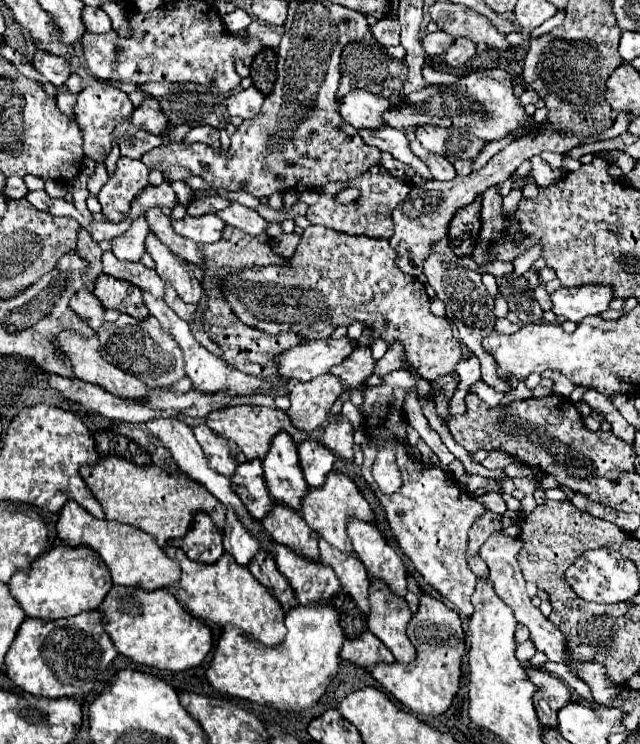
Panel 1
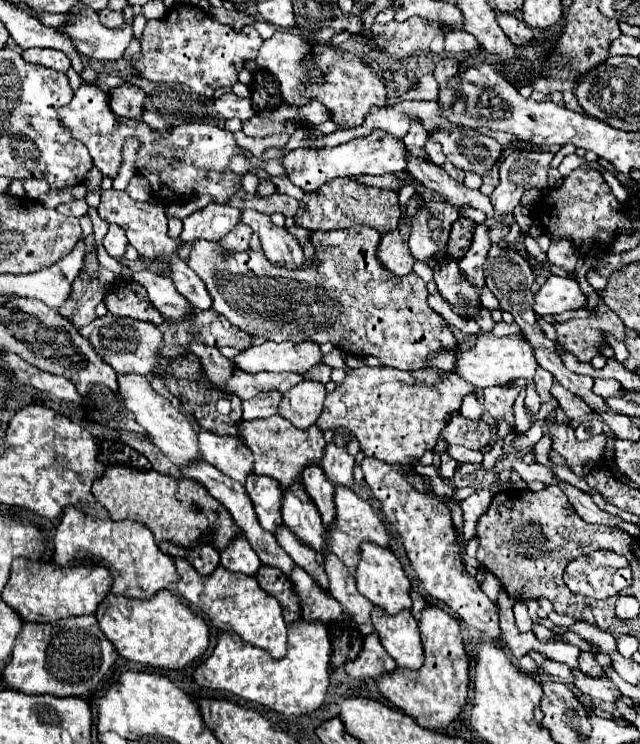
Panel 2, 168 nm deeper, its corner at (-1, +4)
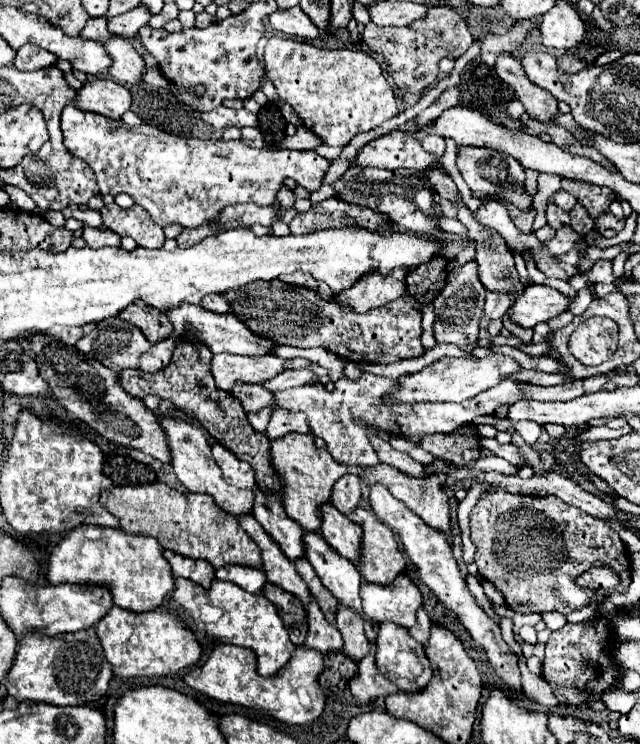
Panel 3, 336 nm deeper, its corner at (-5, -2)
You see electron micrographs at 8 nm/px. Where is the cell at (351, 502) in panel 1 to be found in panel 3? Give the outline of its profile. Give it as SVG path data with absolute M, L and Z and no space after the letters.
M370 514L368 520L362 522L360 564L356 564L360 576L366 582L390 584L404 566L406 558L398 548L394 532Z

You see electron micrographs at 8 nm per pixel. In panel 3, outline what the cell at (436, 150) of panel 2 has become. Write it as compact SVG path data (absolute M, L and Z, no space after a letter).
M426 136L422 140L422 146L424 146L426 152L432 152L434 156L444 154L444 138L440 138L440 136Z

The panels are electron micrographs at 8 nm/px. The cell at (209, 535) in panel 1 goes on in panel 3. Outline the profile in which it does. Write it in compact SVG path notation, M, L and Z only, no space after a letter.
M80 524L80 528L72 528L72 532L68 532L60 544L52 550L50 556L50 568L48 568L48 582L50 584L108 584L112 596L114 596L114 604L132 612L148 612L148 610L156 610L164 598L172 592L174 588L174 576L182 576L182 578L190 578L192 582L204 586L206 590L210 588L210 582L214 580L214 568L212 564L208 564L206 560L192 560L180 554L174 554L172 550L164 550L162 556L162 546L156 538L152 536L144 536L144 534L128 534L122 528L96 528L94 524Z

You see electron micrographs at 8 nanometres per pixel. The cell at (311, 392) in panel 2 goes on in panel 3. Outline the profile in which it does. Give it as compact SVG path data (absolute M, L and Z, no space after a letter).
M276 408L272 412L272 418L270 418L270 424L268 424L268 430L266 430L266 436L270 440L274 438L280 438L288 432L298 432L298 434L308 434L310 428L308 428L308 420L304 416L304 412L288 412L288 410L282 410L282 408Z

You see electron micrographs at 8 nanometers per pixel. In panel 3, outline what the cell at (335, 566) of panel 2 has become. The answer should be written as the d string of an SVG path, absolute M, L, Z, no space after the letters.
M340 604L338 616L336 616L336 626L344 638L344 652L356 660L364 658L370 650L370 642L364 634L364 618L356 616L356 612L352 612L352 608L344 608Z

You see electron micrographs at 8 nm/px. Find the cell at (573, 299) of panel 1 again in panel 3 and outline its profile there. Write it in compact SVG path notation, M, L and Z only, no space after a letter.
M532 284L526 288L526 292L516 300L514 308L508 310L510 318L524 328L534 328L540 322L548 322L554 316L560 316L570 308L570 298L564 296L562 292L542 286L542 284Z

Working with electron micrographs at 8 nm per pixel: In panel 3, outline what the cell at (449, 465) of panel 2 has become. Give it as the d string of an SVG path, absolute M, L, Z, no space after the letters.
M378 464L378 466L366 468L360 478L368 478L370 484L374 484L374 482L386 484L390 488L390 492L398 500L402 500L414 514L418 514L430 526L434 526L442 532L448 532L448 536L452 540L452 534L450 534L450 506L448 506L448 496L446 496L446 474L432 474L428 478L410 478L406 474L400 474L396 468L392 468L388 464Z

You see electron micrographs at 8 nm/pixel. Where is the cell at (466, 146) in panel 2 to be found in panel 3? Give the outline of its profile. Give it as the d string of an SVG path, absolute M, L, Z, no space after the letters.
M458 148L456 164L458 164L458 170L460 170L464 182L468 184L468 188L472 192L482 192L482 194L490 194L490 196L500 194L502 198L508 198L522 210L526 210L532 204L532 198L522 192L524 168L512 156L508 156L504 152L492 152L488 148Z

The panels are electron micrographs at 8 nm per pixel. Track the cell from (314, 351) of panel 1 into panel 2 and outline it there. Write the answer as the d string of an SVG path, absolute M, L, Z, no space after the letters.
M262 342L254 344L248 350L242 350L236 358L232 358L232 364L246 372L246 374L258 374L258 372L298 372L304 374L308 368L318 364L322 358L318 344L314 342Z

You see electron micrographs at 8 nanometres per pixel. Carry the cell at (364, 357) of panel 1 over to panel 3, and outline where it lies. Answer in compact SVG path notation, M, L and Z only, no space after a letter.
M306 368L302 370L286 370L284 374L276 376L274 380L268 380L264 382L262 386L268 388L270 392L280 392L280 390L286 390L286 388L294 388L298 384L316 384L318 376Z

